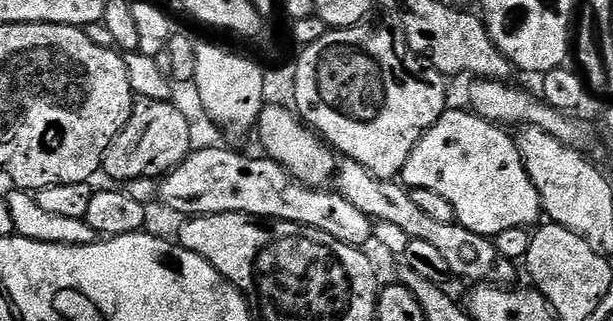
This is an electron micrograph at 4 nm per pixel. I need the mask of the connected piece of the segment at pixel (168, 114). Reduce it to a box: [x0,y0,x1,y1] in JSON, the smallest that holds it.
[102,98,193,185]

